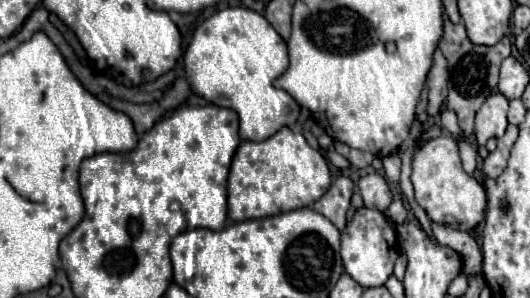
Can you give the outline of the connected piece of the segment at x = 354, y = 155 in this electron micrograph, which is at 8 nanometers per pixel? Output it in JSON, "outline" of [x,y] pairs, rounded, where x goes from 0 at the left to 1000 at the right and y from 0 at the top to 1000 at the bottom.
{"outline":[[[634,477],[630,490],[634,490],[634,503],[638,503],[645,523],[653,523],[653,530],[660,537],[660,550],[672,557],[672,564],[691,564],[691,557],[702,544],[702,530],[706,530],[698,510],[683,510],[683,503],[660,497],[660,490],[649,483],[649,477]]]}

